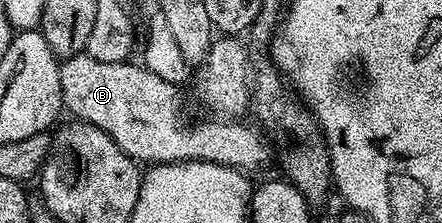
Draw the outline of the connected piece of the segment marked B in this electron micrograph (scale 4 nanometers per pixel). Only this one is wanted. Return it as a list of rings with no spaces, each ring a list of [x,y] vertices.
[[[88,54],[72,56],[61,60],[61,102],[66,109],[74,112],[76,119],[103,130],[132,158],[145,166],[154,164],[178,164],[184,160],[202,160],[238,169],[246,174],[252,168],[261,168],[271,156],[271,145],[265,139],[260,127],[252,123],[241,124],[237,118],[209,118],[213,120],[187,120],[185,108],[181,105],[182,89],[176,84],[165,82],[147,67],[134,62],[99,62]]]

